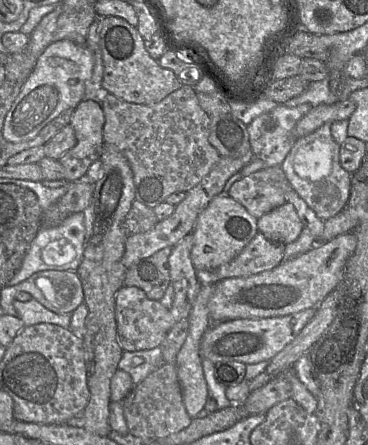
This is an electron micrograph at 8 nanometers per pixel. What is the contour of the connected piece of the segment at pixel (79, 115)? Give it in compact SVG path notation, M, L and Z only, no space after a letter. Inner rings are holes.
M83 99L75 107L69 125L75 131L77 142L58 159L65 170L65 180L85 179L90 165L99 160L104 144L104 123L104 112L98 102Z

